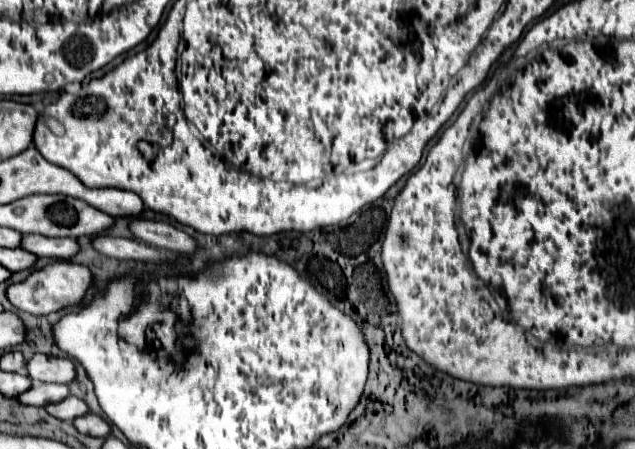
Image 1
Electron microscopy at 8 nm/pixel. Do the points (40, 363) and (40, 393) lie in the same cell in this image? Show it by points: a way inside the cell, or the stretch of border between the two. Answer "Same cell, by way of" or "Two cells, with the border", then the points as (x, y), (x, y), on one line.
Two cells, with the border (32, 383), (42, 382), (69, 385)

